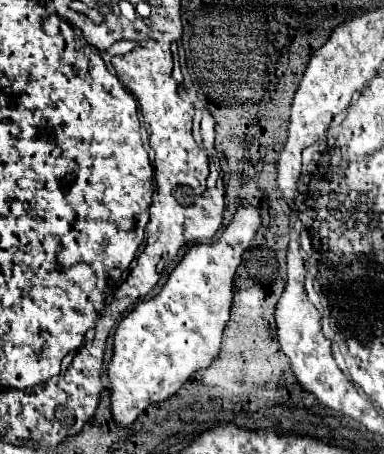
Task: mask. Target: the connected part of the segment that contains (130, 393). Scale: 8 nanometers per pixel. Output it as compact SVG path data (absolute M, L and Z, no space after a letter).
M247 201L239 203L237 213L221 237L211 243L193 245L173 269L161 293L139 303L117 325L113 357L107 365L111 383L111 415L117 427L127 429L141 411L175 395L197 369L207 367L217 357L221 333L229 321L233 275L259 225L259 207Z

